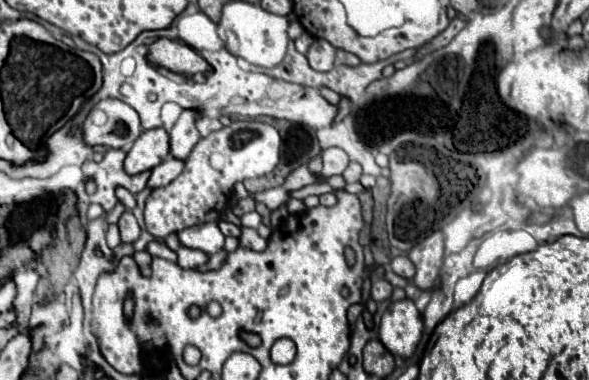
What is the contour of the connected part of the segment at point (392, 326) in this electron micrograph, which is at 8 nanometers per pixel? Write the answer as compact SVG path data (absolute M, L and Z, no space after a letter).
M411 299L395 301L381 317L379 339L391 355L403 359L415 353L415 347L423 333L423 319Z

